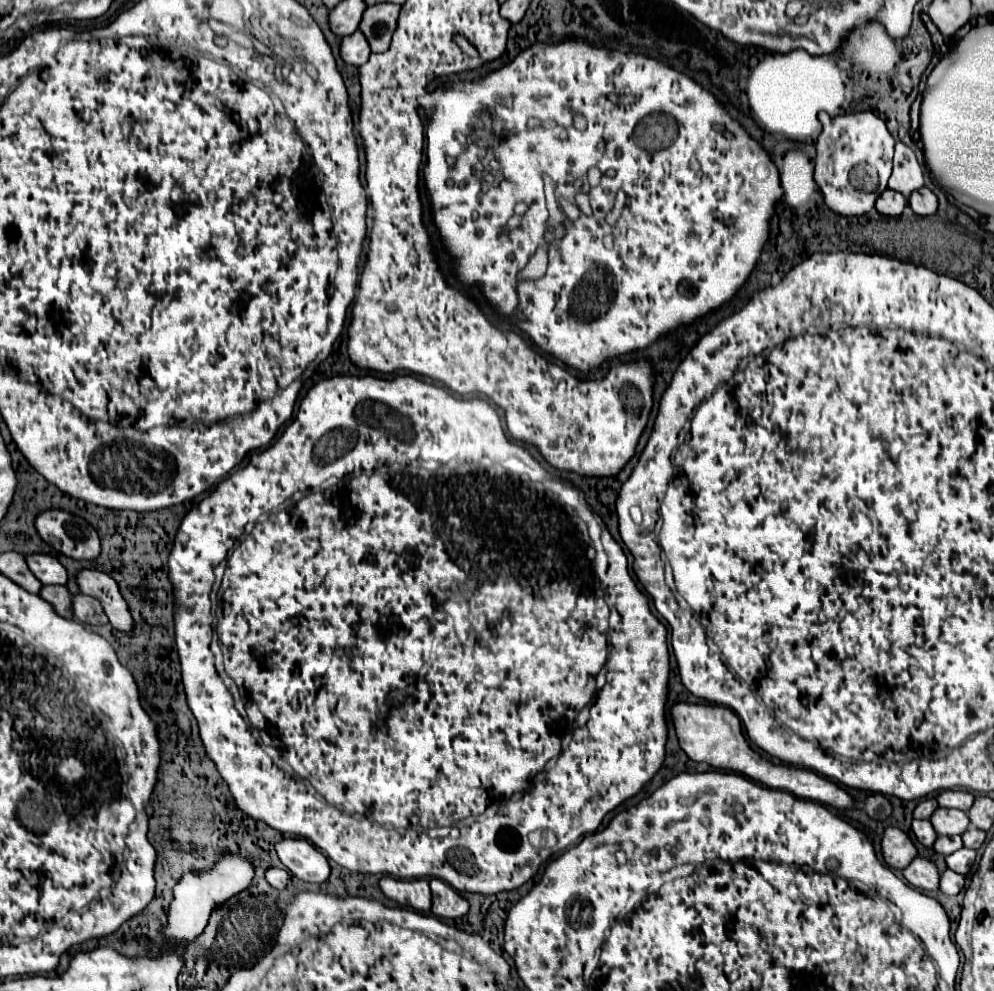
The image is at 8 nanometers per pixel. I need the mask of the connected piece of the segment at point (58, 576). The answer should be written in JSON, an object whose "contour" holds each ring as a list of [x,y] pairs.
{"contour":[[[30,554],[26,556],[26,562],[36,578],[40,578],[42,584],[66,584],[68,572],[66,568],[48,554]]]}

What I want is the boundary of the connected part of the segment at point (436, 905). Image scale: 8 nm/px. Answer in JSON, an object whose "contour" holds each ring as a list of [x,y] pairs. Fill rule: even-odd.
{"contour":[[[432,878],[430,888],[432,888],[432,914],[434,916],[456,920],[468,914],[466,898],[462,898],[456,890],[452,890],[452,886],[448,886],[446,882],[440,882],[438,878]]]}

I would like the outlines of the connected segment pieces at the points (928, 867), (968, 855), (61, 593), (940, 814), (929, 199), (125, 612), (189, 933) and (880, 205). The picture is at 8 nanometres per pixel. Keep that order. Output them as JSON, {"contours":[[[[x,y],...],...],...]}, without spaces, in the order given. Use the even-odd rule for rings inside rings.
{"contours":[[[[918,856],[910,862],[908,868],[904,868],[904,878],[918,890],[926,890],[926,892],[934,892],[938,890],[938,882],[940,882],[940,874],[934,862]]],[[[960,848],[946,858],[946,864],[948,864],[948,868],[952,868],[958,874],[968,874],[974,864],[974,858],[976,858],[976,850]]],[[[44,586],[40,590],[40,596],[54,606],[54,610],[62,618],[72,618],[72,594],[68,592],[66,586]]],[[[938,808],[932,818],[930,818],[934,830],[940,836],[954,836],[954,834],[964,834],[964,830],[970,824],[970,818],[966,812],[962,810],[954,810],[954,808]]],[[[920,188],[920,190],[916,190],[916,192],[912,192],[912,194],[908,196],[908,206],[912,208],[914,214],[930,216],[930,214],[936,214],[938,200],[936,200],[936,196],[934,196],[932,190]]],[[[84,570],[78,576],[78,584],[80,584],[80,590],[84,594],[96,598],[104,606],[104,610],[106,610],[106,614],[110,618],[110,624],[116,630],[132,636],[132,632],[134,632],[134,618],[130,614],[128,602],[122,598],[120,588],[114,582],[114,578],[110,578],[104,572]]],[[[224,854],[222,860],[214,866],[214,870],[184,874],[184,878],[174,886],[174,900],[168,912],[168,926],[162,930],[166,940],[172,946],[176,946],[176,942],[182,942],[182,948],[186,948],[206,928],[212,908],[226,902],[244,888],[248,888],[252,876],[254,876],[254,866],[236,854]]],[[[884,190],[876,200],[876,210],[884,216],[900,216],[904,206],[906,206],[906,198],[894,190]]]]}

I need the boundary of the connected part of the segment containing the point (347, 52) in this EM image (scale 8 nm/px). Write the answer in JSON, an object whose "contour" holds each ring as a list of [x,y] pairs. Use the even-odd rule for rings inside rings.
{"contour":[[[356,30],[354,34],[342,38],[340,54],[342,54],[342,60],[344,60],[344,62],[362,66],[362,64],[368,60],[370,52],[372,52],[372,50],[370,50],[370,46],[368,46],[368,40],[364,38],[364,34],[362,34],[360,30]]]}

